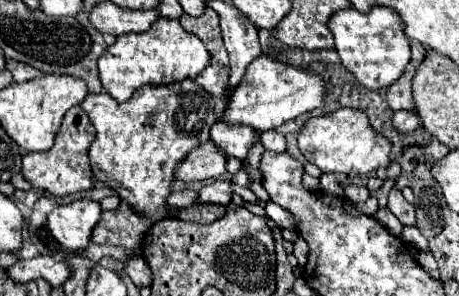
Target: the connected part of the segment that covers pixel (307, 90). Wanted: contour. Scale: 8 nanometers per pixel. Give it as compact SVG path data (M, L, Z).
M260 55L248 65L242 81L228 95L220 121L230 127L250 125L258 131L268 131L296 119L302 113L322 109L324 105L326 105L326 83L318 73L282 63L268 55Z

